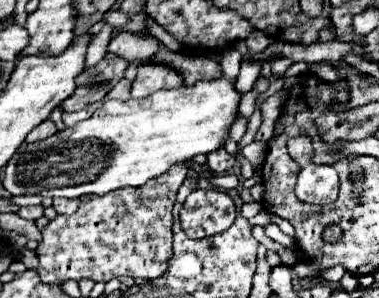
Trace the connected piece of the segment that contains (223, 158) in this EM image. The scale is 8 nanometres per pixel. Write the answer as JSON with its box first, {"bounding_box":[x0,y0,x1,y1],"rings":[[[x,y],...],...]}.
{"bounding_box":[207,148,235,174],"rings":[[[219,148],[219,150],[211,152],[211,156],[207,156],[207,164],[209,164],[209,168],[211,168],[213,172],[223,174],[223,172],[227,172],[227,170],[235,164],[235,156],[227,154],[225,148]]]}

